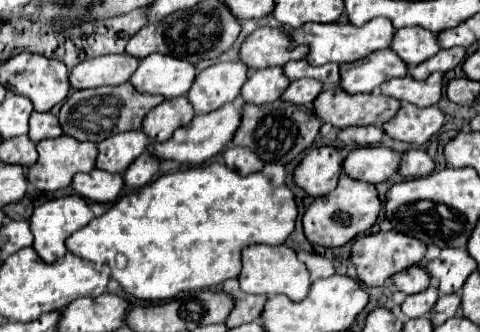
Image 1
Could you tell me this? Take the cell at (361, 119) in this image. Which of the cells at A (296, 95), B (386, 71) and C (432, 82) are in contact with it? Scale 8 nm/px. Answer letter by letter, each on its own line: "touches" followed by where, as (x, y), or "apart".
A: touches (318, 95)
B: touches (356, 93)
C: touches (389, 95)

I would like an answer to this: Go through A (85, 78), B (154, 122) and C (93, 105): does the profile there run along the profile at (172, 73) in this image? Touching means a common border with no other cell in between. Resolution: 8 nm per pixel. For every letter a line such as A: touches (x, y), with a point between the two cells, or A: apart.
A: touches (135, 70)
B: touches (177, 96)
C: touches (146, 92)

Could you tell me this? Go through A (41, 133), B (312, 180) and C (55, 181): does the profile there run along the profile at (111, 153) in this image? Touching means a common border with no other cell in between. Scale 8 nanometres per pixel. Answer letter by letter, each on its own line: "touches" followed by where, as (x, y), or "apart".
A: apart
B: apart
C: touches (96, 155)

